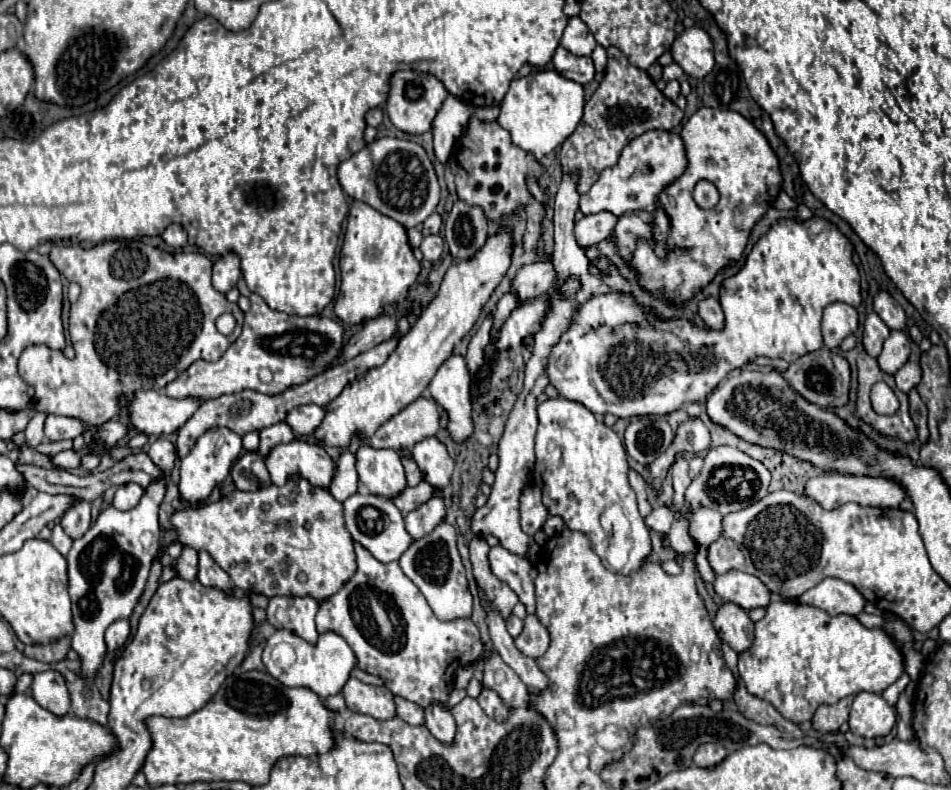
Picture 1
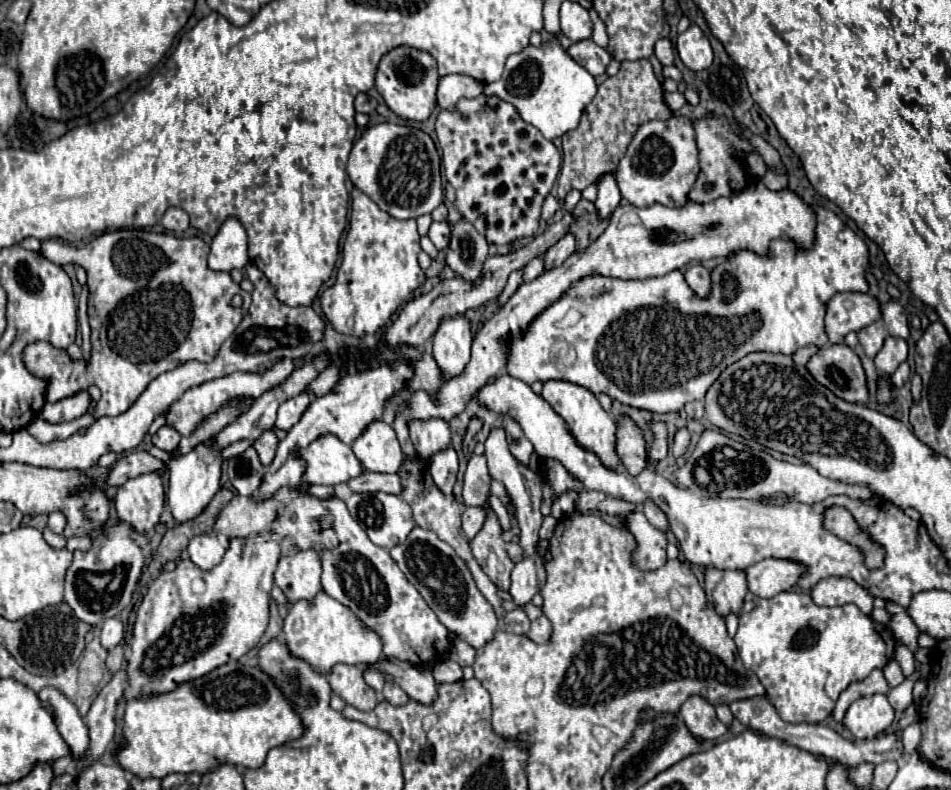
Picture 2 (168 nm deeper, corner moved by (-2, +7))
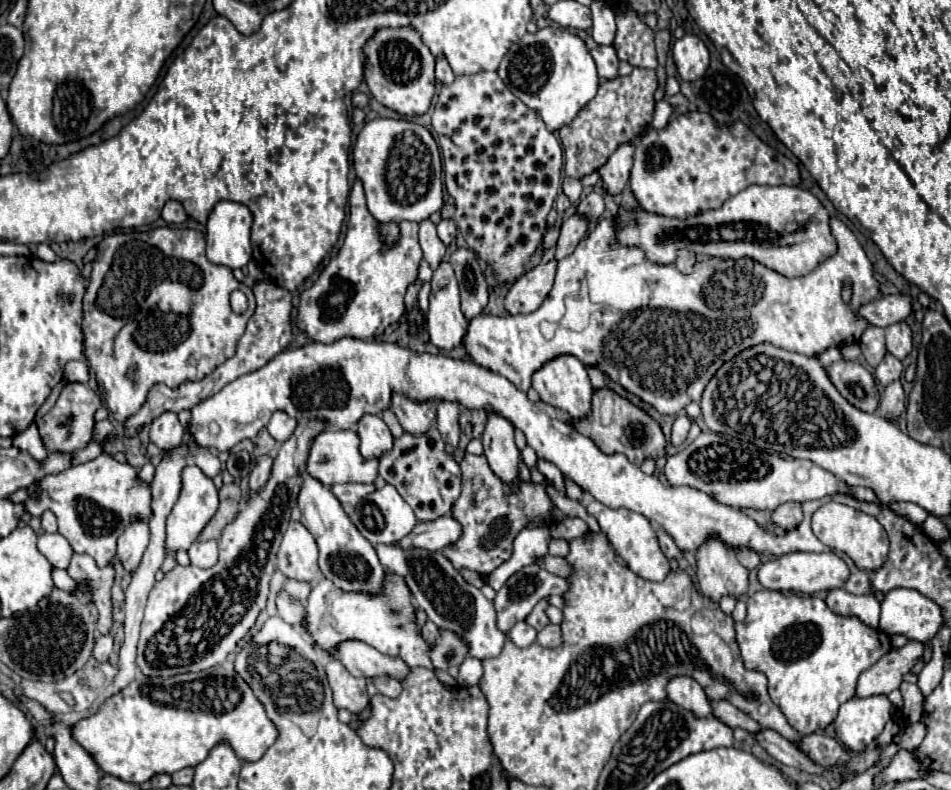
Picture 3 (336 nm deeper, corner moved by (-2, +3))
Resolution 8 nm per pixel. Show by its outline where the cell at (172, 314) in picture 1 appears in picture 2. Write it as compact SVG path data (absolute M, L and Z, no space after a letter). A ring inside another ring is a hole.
M118 229L98 235L92 243L80 249L48 239L42 243L40 253L56 265L82 265L88 273L92 359L90 363L84 363L82 359L72 361L66 351L52 347L46 341L37 341L24 349L24 363L36 377L48 379L46 401L50 403L88 389L88 385L96 385L102 391L102 397L98 401L98 411L102 413L102 417L124 413L132 405L132 401L140 397L146 385L160 373L166 373L190 359L204 363L212 361L218 355L222 343L240 325L250 305L250 293L242 291L240 285L232 281L230 273L216 273L208 269L206 259L210 247L200 237L176 237L172 233L152 233L144 229ZM234 295L242 295L244 299L240 309L234 309L230 305ZM192 329L196 329L196 337L188 337Z

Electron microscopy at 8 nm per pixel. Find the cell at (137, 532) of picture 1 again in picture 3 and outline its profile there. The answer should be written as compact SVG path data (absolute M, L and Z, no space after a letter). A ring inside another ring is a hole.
M54 569L52 573L52 579L54 579L54 585L66 593L74 593L74 591L84 591L84 593L92 593L92 589L86 589L82 585L88 585L86 581L76 581L72 579L64 569Z

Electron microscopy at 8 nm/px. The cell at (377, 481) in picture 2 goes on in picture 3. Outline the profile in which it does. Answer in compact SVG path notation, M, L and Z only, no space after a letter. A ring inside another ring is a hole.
M344 483L344 485L332 485L332 493L338 497L338 501L342 503L342 507L346 509L346 514L353 513L355 511L358 501L368 495L368 493L374 493L376 491L376 485L374 483Z

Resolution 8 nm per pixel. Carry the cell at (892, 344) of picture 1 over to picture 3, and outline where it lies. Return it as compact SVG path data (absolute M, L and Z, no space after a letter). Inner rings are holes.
M886 353L886 357L882 359L882 363L876 367L876 379L882 383L882 385L888 385L896 379L902 377L902 361L896 359L892 353Z

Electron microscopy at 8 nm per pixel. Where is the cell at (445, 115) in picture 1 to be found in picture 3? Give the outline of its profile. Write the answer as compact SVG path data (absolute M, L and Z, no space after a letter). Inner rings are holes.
M438 59L436 61L436 79L442 83L442 85L450 85L454 81L454 73L450 69L450 65L444 61L444 59Z

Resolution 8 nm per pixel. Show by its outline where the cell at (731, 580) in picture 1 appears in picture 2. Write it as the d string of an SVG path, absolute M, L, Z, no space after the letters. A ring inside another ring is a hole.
M762 559L746 569L748 589L756 597L770 599L782 591L796 587L800 577L806 573L806 567L798 561L784 559Z

